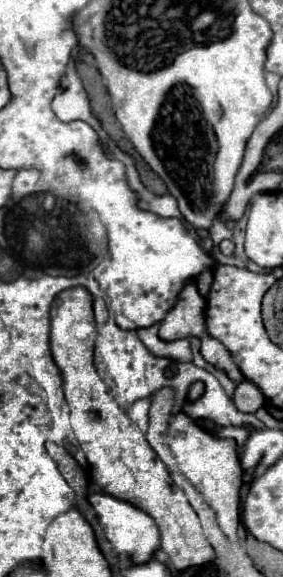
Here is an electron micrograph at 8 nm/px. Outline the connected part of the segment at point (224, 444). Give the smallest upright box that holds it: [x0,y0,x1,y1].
[169,413,243,543]

